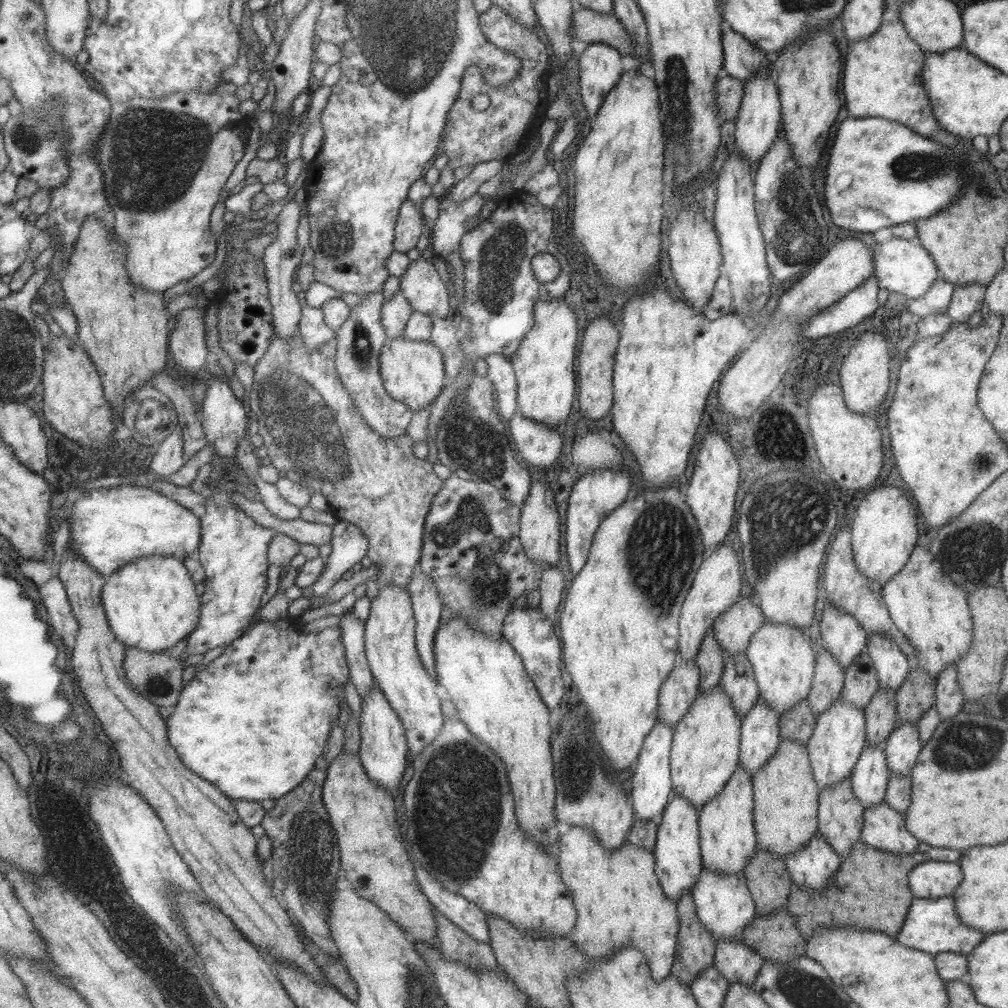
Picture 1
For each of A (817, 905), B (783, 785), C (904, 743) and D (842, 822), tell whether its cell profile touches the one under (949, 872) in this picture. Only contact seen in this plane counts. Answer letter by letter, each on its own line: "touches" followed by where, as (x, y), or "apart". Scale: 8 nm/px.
A: touches (906, 878)
B: apart
C: apart
D: apart

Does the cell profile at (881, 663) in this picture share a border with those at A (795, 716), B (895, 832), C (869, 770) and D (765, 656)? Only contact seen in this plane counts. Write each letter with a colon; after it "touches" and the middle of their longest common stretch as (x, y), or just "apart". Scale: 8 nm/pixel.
A: apart
B: apart
C: apart
D: apart

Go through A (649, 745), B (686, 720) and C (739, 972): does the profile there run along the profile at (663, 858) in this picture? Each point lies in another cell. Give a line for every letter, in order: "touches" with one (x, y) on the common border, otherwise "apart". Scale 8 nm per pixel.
A: touches (663, 809)
B: touches (686, 800)
C: apart

